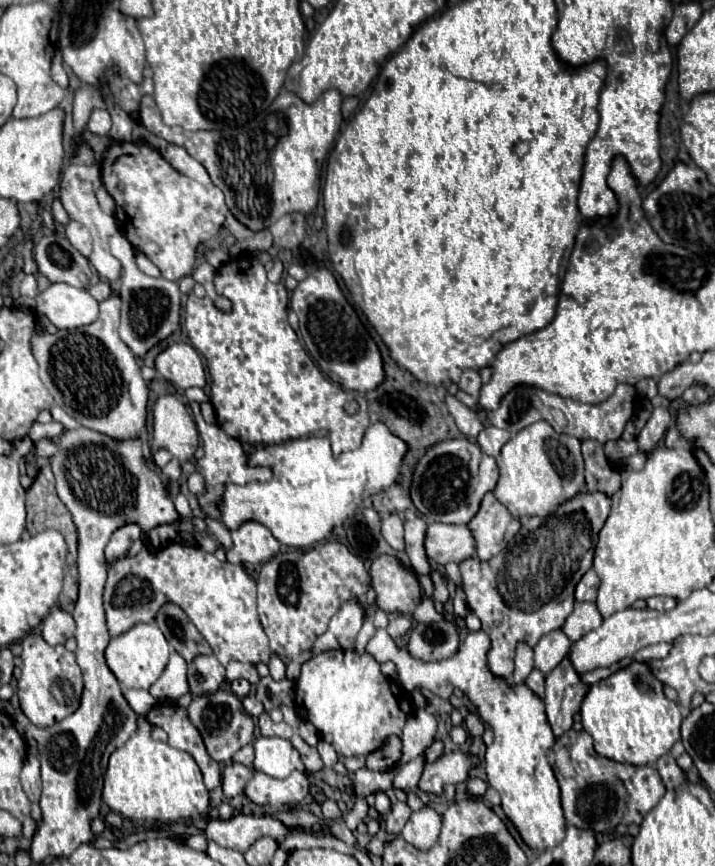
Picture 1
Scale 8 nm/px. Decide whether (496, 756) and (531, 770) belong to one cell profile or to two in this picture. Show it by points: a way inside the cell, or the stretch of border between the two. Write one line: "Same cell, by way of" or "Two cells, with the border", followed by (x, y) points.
Same cell, by way of (513, 765)

